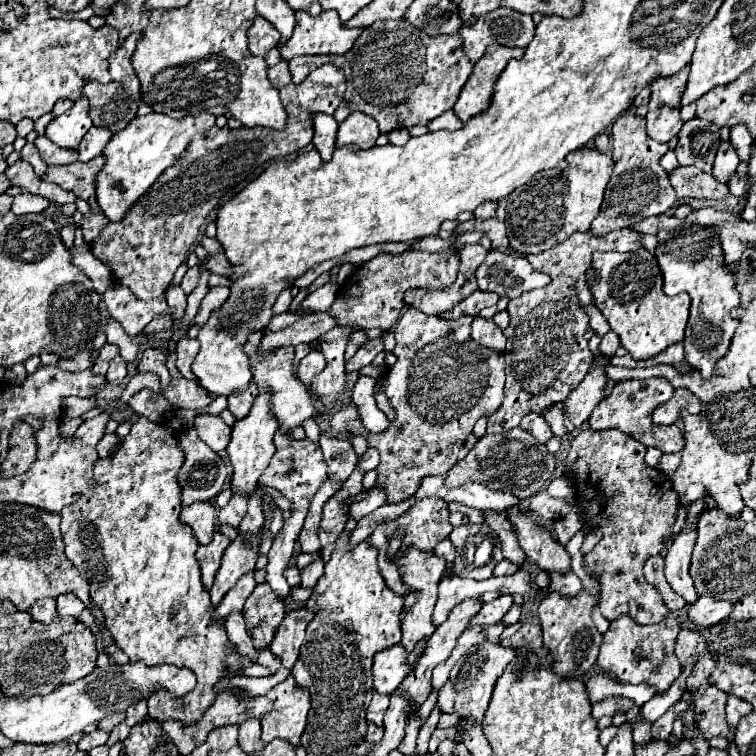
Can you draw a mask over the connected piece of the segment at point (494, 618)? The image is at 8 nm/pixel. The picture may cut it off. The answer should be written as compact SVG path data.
M501 595L499 599L495 599L491 603L485 603L483 609L479 611L479 615L471 619L471 625L495 625L503 619L503 615L509 611L511 605L513 605L513 597Z

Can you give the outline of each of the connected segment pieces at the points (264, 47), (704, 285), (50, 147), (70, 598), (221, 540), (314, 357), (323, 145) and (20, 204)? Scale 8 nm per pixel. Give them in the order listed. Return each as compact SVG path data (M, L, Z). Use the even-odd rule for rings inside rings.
M257 15L253 19L253 25L249 27L247 37L249 37L249 51L259 57L263 57L267 51L277 47L279 39L281 39L279 31L261 15Z
M683 225L679 231L657 233L655 257L663 273L663 290L672 297L681 292L691 295L691 315L687 323L685 357L703 377L711 377L715 363L729 349L737 321L731 319L731 309L739 307L739 293L733 275L725 269L719 233L711 227Z
M37 137L35 145L41 153L41 159L47 165L67 165L67 163L73 163L77 159L75 149L63 149L63 147L55 145L53 141L49 141L47 137Z
M61 595L55 601L57 601L57 615L59 617L65 617L65 615L77 617L85 609L85 605L75 595Z
M215 531L213 541L207 547L197 549L197 561L201 565L201 581L203 581L205 589L211 589L215 573L221 565L223 551L229 547L229 543L231 543L229 537L225 537L221 531Z
M311 349L309 355L303 357L301 363L299 363L299 379L301 379L301 383L309 385L311 379L315 375L319 375L323 369L325 369L325 357L323 357L323 353Z
M315 113L311 117L313 121L313 145L321 153L323 161L331 161L331 155L335 151L335 135L337 135L337 121L331 115Z
M17 199L13 201L13 213L15 215L23 215L23 213L43 213L49 207L47 199Z

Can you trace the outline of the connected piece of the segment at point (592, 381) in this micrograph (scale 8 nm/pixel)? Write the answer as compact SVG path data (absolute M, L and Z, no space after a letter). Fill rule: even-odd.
M601 355L597 363L593 363L593 369L587 373L587 377L579 383L577 389L571 391L571 395L567 397L567 401L563 403L565 405L565 413L571 415L575 427L579 429L587 419L589 415L593 413L593 409L603 401L605 397L605 387L607 387L607 373L603 371L605 365L611 363L611 357L605 357Z

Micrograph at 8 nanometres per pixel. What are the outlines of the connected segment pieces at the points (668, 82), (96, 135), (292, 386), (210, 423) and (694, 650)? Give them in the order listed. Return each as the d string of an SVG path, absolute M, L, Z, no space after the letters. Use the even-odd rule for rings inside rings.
M689 65L671 77L657 77L651 83L651 101L647 111L647 133L655 141L671 141L681 131L681 97L687 85Z
M91 127L87 131L87 135L83 137L81 145L79 145L79 161L91 161L93 157L101 155L103 147L107 145L107 141L111 139L111 131L103 129L103 127Z
M253 333L249 335L249 343L245 345L245 353L251 359L251 371L253 371L253 381L257 383L259 391L271 389L271 411L275 413L275 417L281 423L281 431L287 433L289 429L301 425L307 417L313 415L313 405L309 399L309 393L305 389L305 385L301 385L295 377L293 377L293 347L283 347L277 349L275 353L267 355L267 357L259 357L255 353L255 347L259 345L263 333Z
M201 413L195 417L195 431L201 441L205 441L215 453L225 451L231 437L231 427L221 417L209 413Z
M681 629L681 631L679 631L679 637L677 637L675 653L677 653L677 657L679 657L681 663L685 663L687 657L691 657L691 655L705 655L705 653L707 653L705 639L701 637L699 631Z

